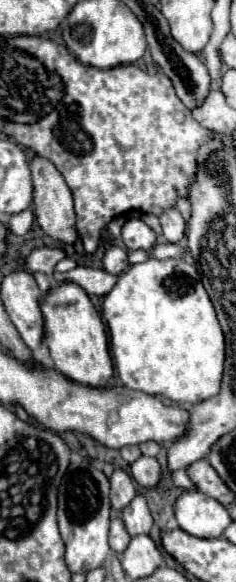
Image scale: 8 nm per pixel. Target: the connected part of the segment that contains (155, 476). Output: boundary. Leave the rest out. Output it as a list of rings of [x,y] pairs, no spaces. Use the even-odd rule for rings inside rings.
[[[141,456],[135,464],[131,464],[131,476],[143,488],[157,488],[163,480],[163,468],[157,458]]]

